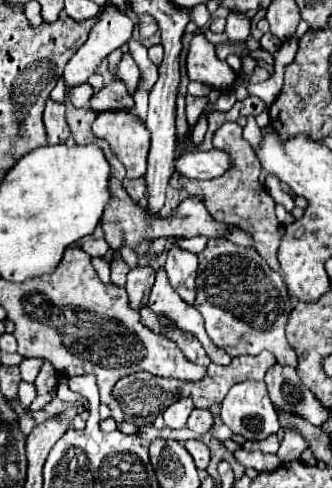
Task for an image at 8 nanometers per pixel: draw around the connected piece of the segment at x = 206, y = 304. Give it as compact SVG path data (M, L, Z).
M210 239L206 249L198 255L198 275L196 275L196 299L194 307L204 317L204 327L208 337L216 347L224 349L230 357L238 355L258 355L260 351L274 353L280 365L296 367L296 353L288 345L284 327L292 311L288 287L280 273L272 271L266 261L252 247L238 247L226 239Z

